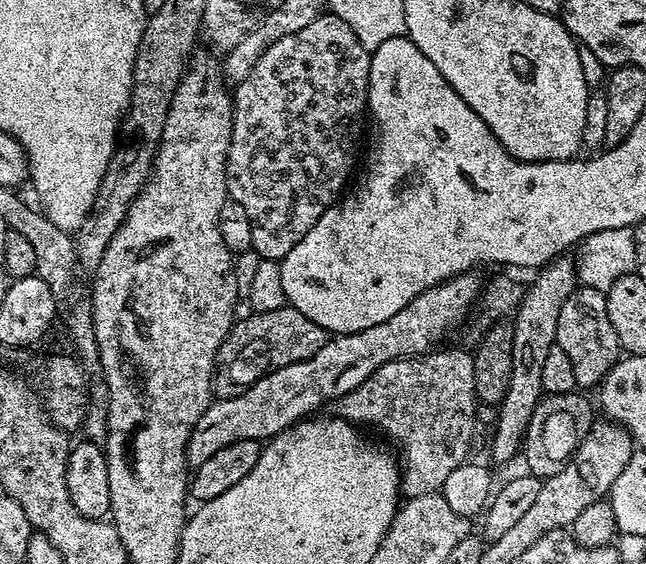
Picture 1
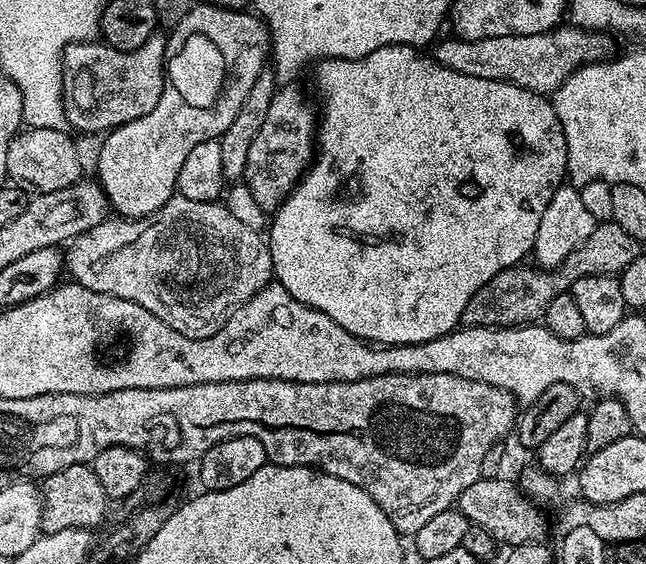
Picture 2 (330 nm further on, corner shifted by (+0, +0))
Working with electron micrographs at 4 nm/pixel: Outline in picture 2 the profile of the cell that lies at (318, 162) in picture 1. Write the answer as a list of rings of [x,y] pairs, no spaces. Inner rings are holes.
[[[284,86],[270,102],[270,114],[258,130],[258,138],[250,146],[250,158],[246,160],[243,183],[254,194],[258,206],[266,214],[275,213],[304,179],[318,151],[318,112],[308,105],[308,100],[296,86]]]

